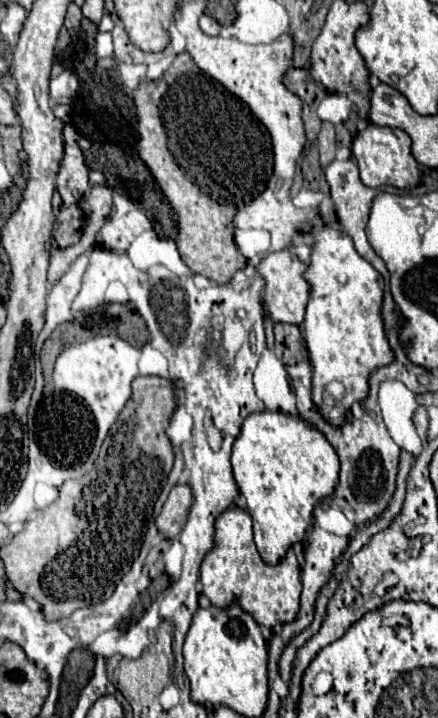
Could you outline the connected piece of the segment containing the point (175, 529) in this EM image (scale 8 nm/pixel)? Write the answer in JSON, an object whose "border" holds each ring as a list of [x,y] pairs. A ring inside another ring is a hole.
{"border":[[[176,484],[172,490],[170,490],[170,496],[162,508],[162,514],[158,516],[156,520],[156,526],[158,530],[166,536],[166,538],[174,538],[180,534],[186,518],[188,518],[188,512],[190,512],[190,506],[192,506],[194,498],[192,498],[192,488],[188,484]]]}

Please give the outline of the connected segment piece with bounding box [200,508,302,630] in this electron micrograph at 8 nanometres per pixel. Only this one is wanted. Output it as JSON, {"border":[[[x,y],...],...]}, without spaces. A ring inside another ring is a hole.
{"border":[[[230,508],[216,520],[216,546],[202,562],[200,580],[204,596],[208,596],[214,606],[228,608],[238,604],[268,630],[278,630],[278,626],[288,624],[298,616],[302,582],[294,550],[288,550],[286,558],[278,566],[268,566],[256,550],[252,518],[240,508]]]}

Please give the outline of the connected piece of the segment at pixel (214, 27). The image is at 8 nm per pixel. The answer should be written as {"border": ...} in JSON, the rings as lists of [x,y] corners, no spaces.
{"border":[[[202,14],[202,18],[200,18],[200,28],[202,28],[202,32],[206,32],[206,34],[210,34],[210,36],[216,36],[216,34],[220,34],[220,30],[222,30],[222,26],[210,16],[210,14]]]}

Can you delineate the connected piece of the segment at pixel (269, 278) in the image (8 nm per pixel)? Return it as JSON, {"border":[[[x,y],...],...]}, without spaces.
{"border":[[[298,244],[298,246],[290,246],[286,250],[280,250],[280,252],[272,252],[260,262],[258,270],[266,280],[262,298],[266,302],[266,310],[270,312],[270,318],[274,322],[302,324],[304,310],[306,310],[308,298],[310,298],[310,284],[304,278],[306,268],[310,266],[310,254],[312,254],[312,246]]]}

